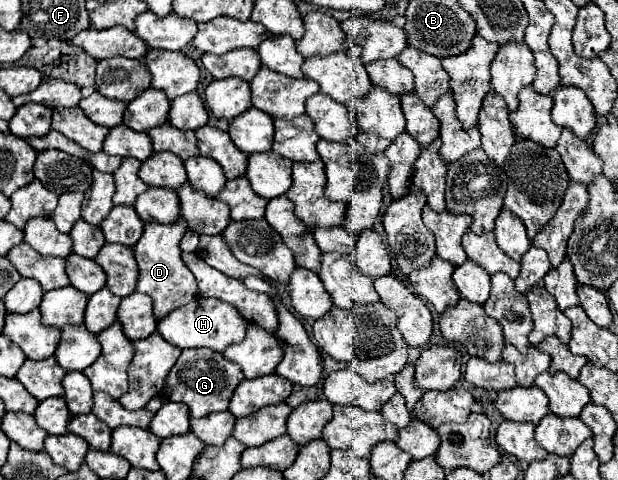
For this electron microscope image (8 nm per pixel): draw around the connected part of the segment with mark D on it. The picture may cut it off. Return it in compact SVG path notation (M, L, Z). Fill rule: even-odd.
M179 216L179 220L173 224L149 222L149 224L145 224L143 236L139 238L137 246L133 248L137 266L139 266L137 290L143 294L149 294L153 298L153 312L155 312L157 320L165 318L173 310L177 310L177 308L185 306L187 302L191 302L193 298L197 298L195 276L183 264L181 248L179 248L179 242L187 230L189 230L189 226L187 226L187 220L183 216Z

